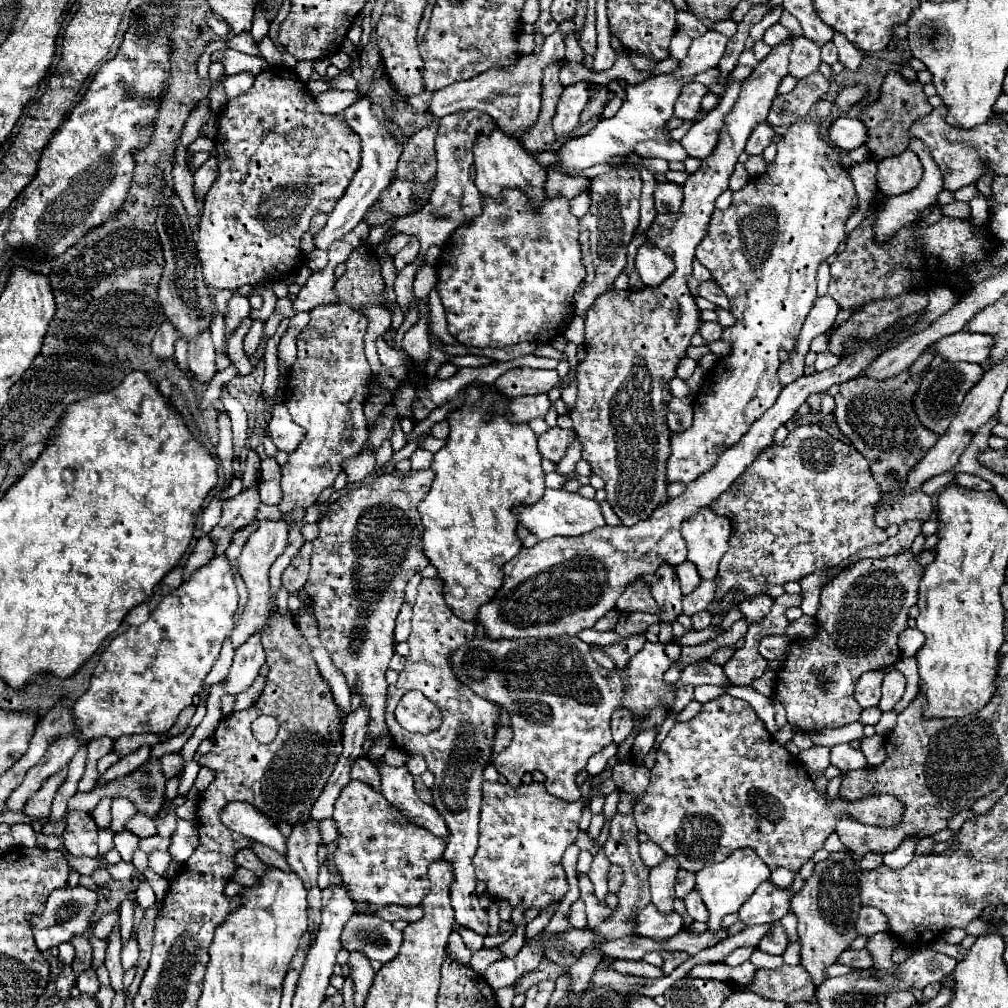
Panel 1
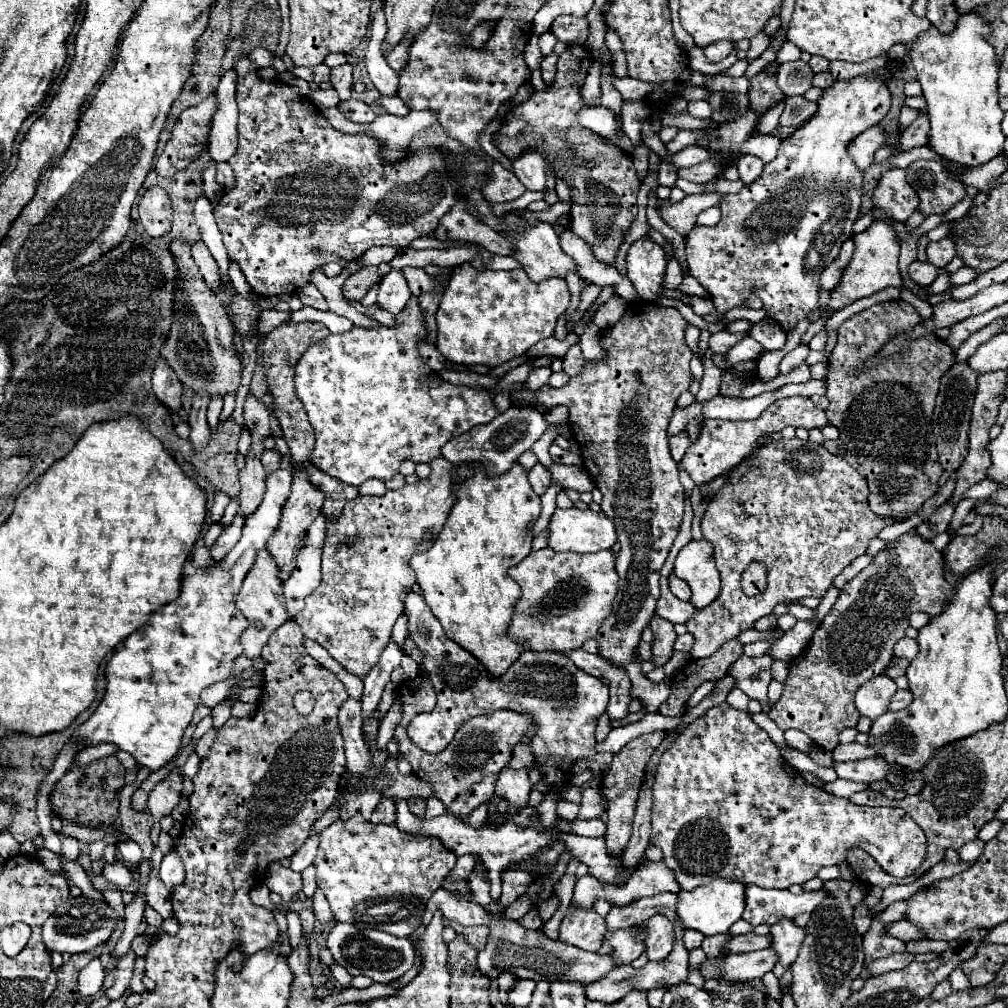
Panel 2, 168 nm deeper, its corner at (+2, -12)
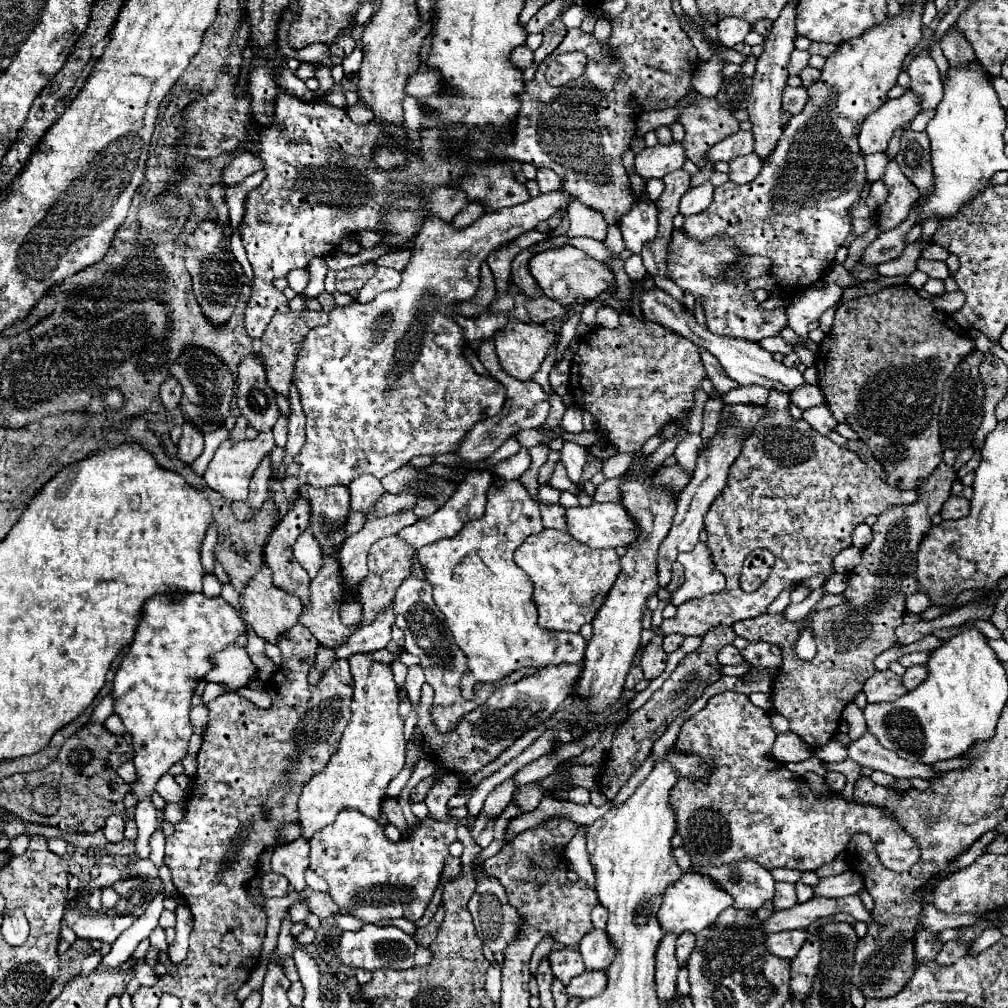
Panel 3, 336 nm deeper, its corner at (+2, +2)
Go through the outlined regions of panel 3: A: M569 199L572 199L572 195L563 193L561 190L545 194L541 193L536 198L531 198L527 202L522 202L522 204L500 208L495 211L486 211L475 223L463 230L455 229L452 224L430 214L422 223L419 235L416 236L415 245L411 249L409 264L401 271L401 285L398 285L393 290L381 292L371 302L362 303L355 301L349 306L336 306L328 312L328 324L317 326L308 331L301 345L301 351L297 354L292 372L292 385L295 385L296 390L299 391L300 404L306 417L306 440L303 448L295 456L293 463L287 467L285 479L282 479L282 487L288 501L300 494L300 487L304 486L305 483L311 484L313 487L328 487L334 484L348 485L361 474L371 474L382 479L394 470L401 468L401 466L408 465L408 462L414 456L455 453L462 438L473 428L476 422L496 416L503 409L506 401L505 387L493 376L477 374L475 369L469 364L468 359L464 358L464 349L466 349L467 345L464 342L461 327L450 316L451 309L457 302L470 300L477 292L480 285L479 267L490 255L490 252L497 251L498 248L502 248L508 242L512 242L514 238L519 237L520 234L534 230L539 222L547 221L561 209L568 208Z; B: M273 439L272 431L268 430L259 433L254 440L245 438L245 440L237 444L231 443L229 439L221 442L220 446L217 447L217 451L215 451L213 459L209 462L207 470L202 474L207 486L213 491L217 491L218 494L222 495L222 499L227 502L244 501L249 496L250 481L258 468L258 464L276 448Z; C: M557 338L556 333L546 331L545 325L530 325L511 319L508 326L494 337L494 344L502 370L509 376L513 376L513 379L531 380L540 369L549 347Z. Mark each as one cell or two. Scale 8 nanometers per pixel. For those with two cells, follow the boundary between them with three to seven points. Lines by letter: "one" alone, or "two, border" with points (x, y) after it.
A: one
B: one
C: one

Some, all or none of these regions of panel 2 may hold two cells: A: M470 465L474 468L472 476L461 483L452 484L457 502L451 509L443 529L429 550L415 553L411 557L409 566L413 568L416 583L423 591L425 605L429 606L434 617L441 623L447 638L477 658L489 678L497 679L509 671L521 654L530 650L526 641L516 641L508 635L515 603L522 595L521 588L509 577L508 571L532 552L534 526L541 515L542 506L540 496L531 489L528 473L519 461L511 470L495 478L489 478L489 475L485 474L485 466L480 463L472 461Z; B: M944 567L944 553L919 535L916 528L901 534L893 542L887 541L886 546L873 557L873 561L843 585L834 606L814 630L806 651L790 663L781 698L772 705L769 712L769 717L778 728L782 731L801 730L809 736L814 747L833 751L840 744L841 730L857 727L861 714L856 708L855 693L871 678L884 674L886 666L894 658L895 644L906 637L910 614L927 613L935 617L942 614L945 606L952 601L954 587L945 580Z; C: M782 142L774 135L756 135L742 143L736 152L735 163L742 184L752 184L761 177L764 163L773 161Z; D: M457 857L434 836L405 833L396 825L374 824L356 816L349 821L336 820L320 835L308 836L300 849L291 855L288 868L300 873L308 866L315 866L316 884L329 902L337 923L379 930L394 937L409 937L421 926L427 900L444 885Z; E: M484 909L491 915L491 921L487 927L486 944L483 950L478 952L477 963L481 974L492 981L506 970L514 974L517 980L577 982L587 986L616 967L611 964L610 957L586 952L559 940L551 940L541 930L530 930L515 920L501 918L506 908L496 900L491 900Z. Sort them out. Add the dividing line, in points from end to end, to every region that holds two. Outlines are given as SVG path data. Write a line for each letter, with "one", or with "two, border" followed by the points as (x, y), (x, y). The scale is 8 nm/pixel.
A: one
B: one
C: two, border (737, 157), (758, 157), (763, 163)
D: two, border (319, 835), (317, 850), (312, 865)
E: one

